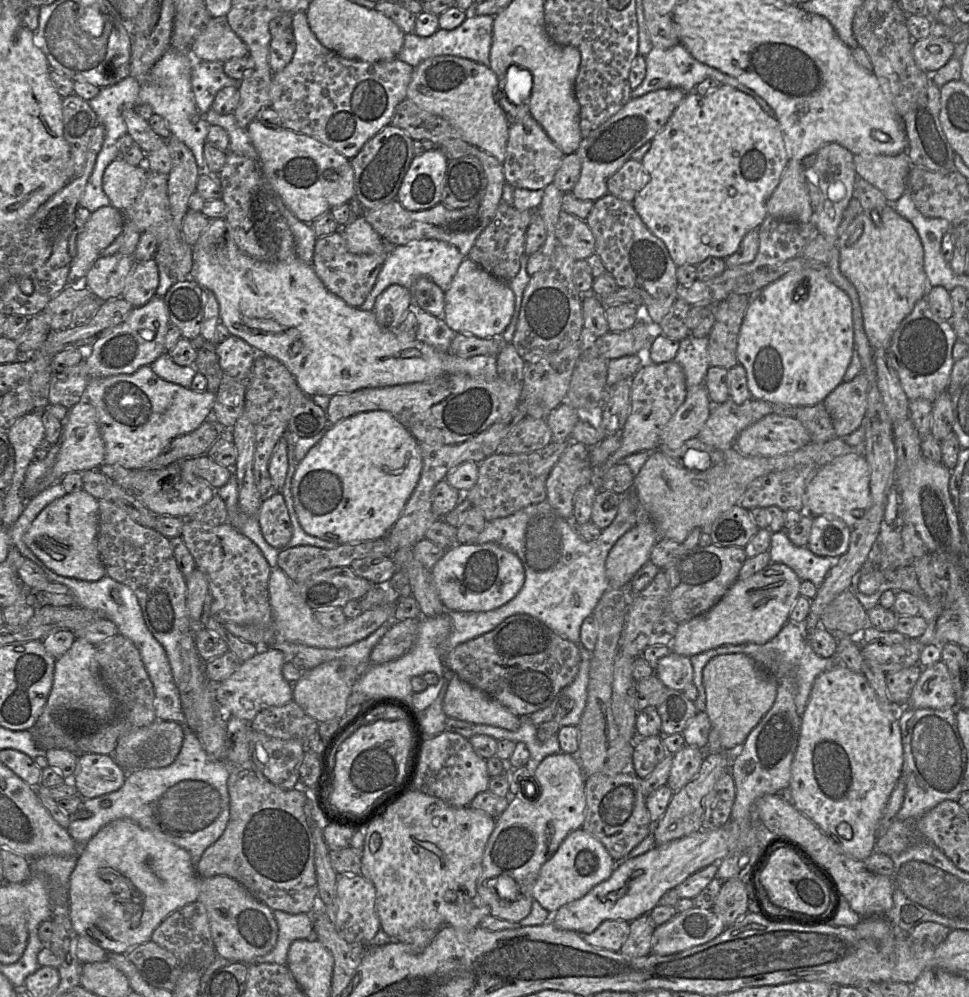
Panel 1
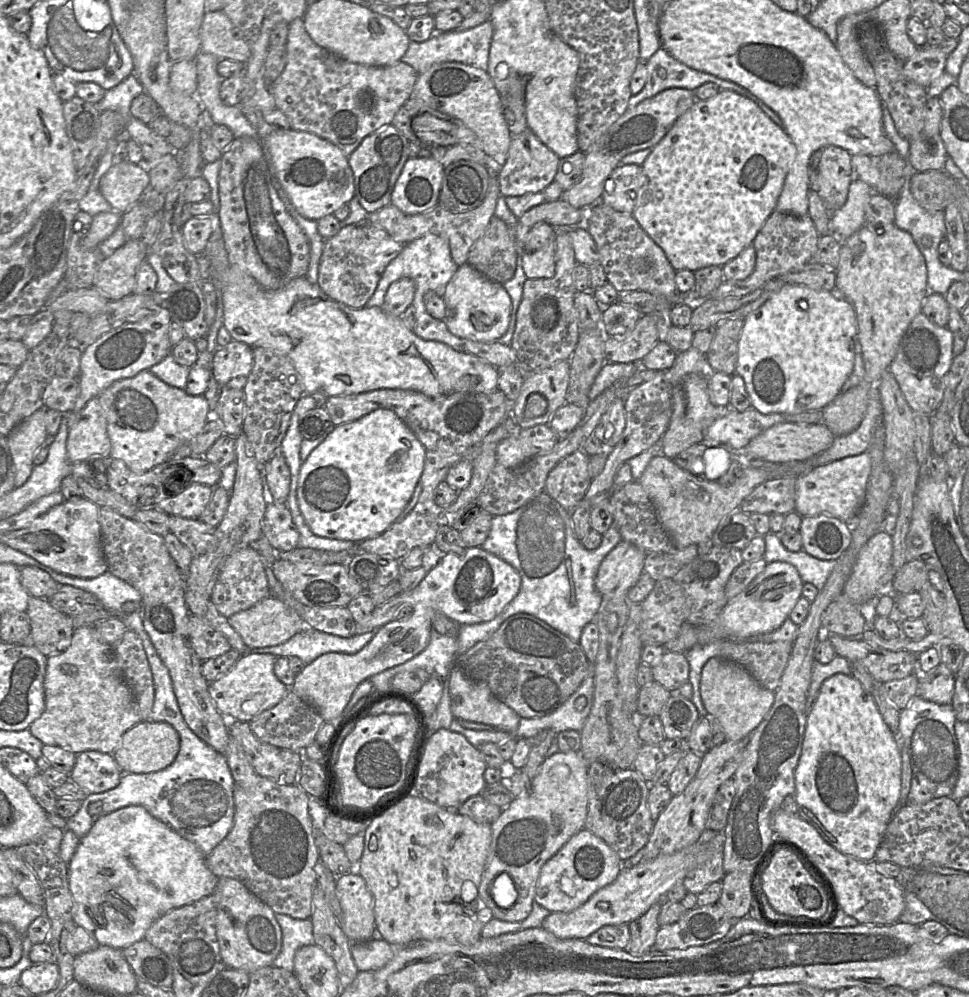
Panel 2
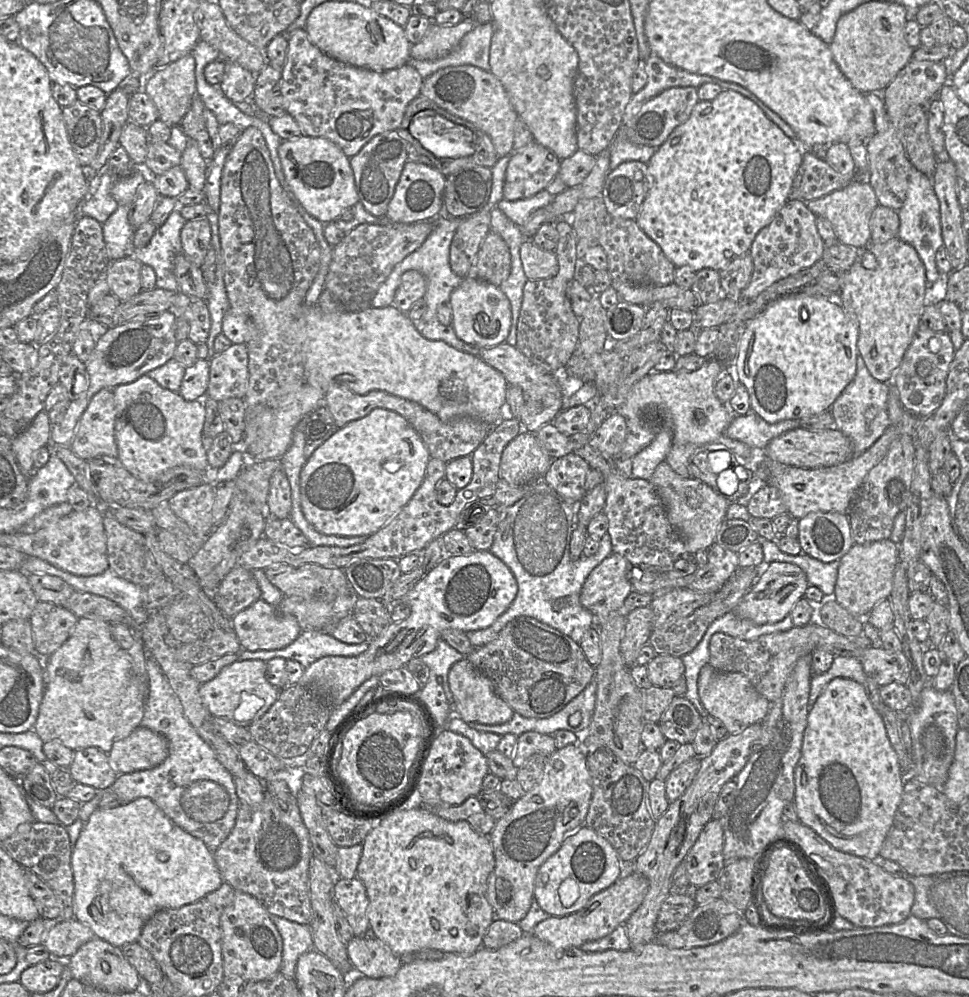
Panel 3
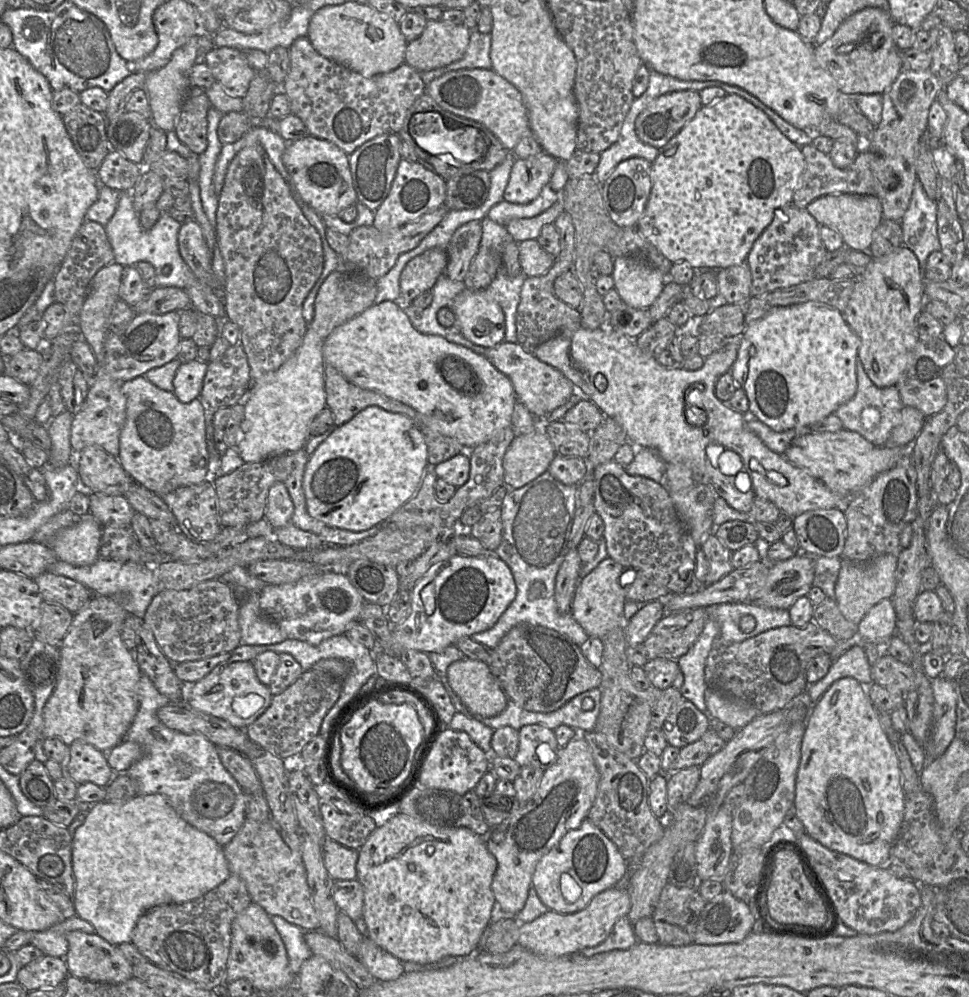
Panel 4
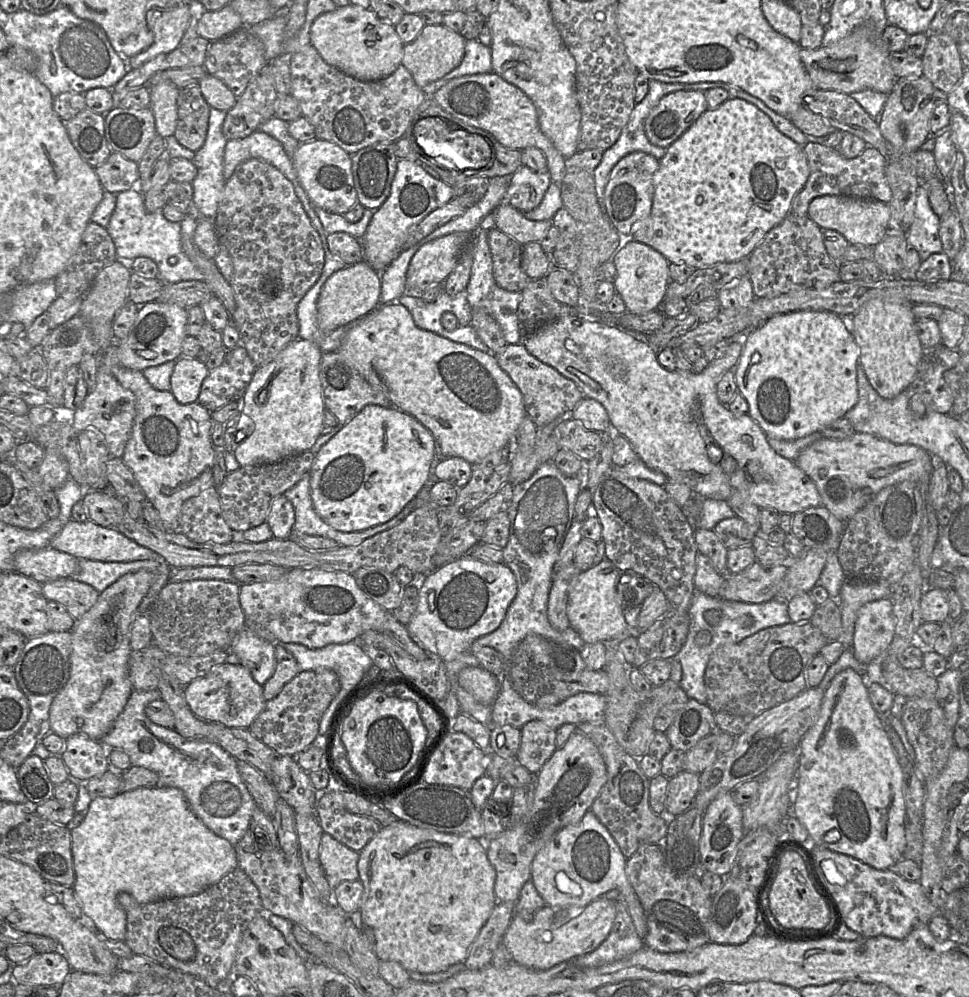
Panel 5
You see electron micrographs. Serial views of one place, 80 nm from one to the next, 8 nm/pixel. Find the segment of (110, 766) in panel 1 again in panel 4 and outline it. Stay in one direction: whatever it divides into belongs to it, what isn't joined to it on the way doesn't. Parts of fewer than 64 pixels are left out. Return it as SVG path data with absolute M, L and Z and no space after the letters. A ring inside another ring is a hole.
M74 741L64 764L65 775L77 785L89 782L106 788L116 774L108 765L106 754L90 744Z

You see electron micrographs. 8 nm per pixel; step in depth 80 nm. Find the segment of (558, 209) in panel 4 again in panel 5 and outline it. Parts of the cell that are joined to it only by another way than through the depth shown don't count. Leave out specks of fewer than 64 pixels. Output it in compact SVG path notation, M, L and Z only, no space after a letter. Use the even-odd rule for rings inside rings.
M501 203L492 212L495 228L511 236L521 245L540 242L551 227L551 220L533 221L508 203Z

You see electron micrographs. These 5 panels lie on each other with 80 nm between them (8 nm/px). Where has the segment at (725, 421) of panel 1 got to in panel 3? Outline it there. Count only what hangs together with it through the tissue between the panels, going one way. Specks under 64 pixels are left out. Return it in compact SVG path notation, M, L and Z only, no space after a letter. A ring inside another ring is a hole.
M753 411L745 415L735 415L726 429L726 436L741 441L749 447L765 449L775 437L793 430L800 423L795 420L782 420L768 423Z

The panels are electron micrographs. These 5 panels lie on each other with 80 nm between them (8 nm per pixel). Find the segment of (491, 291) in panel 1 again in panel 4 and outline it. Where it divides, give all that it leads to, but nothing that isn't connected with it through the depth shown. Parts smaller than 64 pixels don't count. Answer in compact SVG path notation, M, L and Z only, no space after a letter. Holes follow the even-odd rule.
M464 289L452 305L457 325L470 342L493 348L505 339L505 317L500 305L485 296L484 290Z

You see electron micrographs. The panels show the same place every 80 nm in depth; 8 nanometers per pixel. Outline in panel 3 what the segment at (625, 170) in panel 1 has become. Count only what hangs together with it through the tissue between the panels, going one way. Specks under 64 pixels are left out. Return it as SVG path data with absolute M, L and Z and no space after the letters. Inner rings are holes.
M626 161L608 173L602 196L611 216L635 220L648 190L647 164Z

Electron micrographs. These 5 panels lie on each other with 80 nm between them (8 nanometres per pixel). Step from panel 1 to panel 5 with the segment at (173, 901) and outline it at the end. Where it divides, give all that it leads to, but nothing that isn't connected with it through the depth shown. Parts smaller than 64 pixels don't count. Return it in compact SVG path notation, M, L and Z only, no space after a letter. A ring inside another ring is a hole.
M175 787L138 788L121 792L110 798L93 798L81 824L71 830L71 852L75 872L73 890L82 913L93 920L97 930L102 934L102 938L114 941L124 941L126 936L126 913L117 903L117 896L120 893L130 894L140 904L156 902L166 898L192 896L217 883L224 875L238 867L234 845L208 829L192 812L183 792Z

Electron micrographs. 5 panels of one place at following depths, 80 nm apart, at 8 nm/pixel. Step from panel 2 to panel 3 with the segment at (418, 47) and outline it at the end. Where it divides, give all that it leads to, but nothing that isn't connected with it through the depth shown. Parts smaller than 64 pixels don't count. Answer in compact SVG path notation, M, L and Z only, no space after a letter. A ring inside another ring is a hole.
M476 24L465 34L459 45L447 56L436 60L416 60L410 58L413 66L423 79L446 67L472 65L490 71L489 54L493 35L493 24Z

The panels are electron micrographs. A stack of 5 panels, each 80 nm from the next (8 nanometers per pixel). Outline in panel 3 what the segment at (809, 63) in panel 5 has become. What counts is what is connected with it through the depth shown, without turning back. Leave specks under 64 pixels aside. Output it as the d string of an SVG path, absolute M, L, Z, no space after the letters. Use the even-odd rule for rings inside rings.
M871 1L842 15L836 25L836 32L829 48L833 58L844 76L852 86L863 94L872 91L884 91L896 75L912 59L914 48L910 47L904 37L907 22L906 9L895 1Z

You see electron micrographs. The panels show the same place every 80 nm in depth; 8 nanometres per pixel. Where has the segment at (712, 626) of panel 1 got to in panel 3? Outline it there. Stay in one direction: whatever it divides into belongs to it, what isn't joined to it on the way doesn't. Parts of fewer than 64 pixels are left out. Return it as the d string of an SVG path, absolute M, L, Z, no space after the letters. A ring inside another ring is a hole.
M774 561L764 565L750 590L733 610L740 618L758 625L776 623L790 614L793 606L804 597L809 583L803 570L795 564Z

